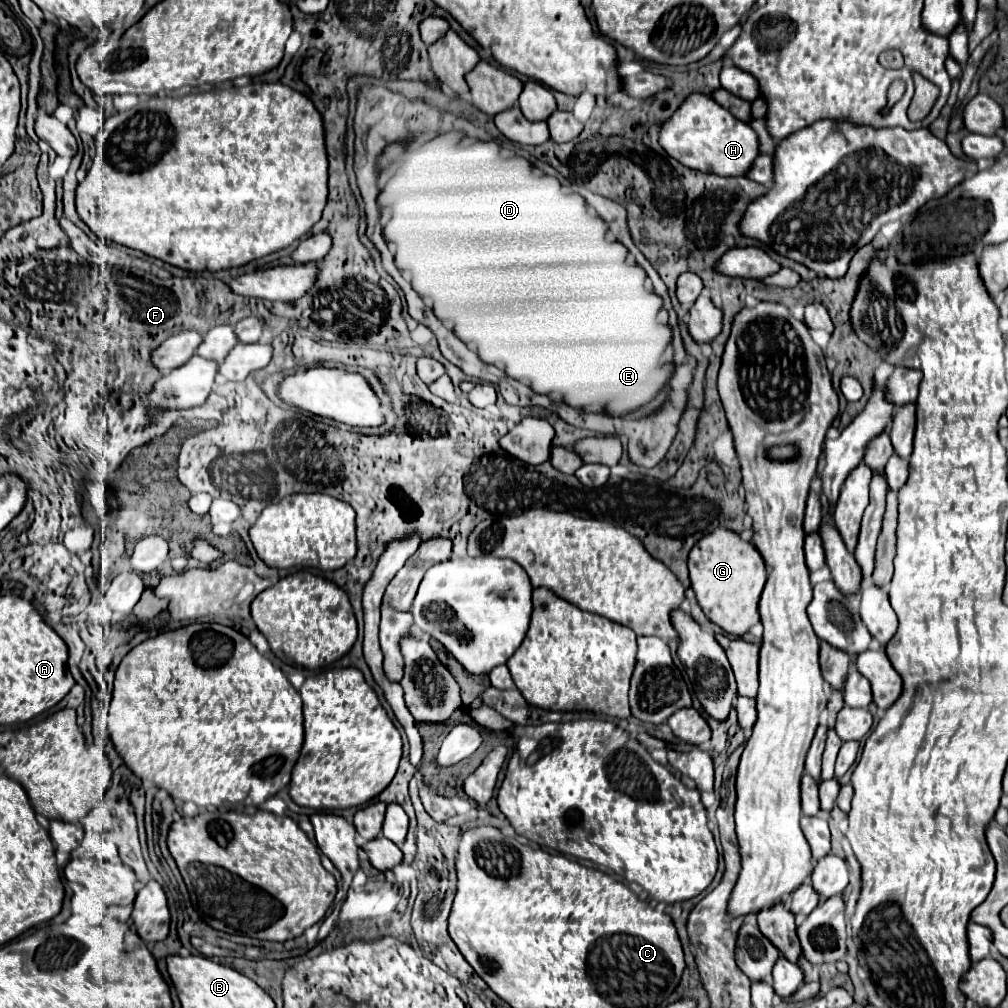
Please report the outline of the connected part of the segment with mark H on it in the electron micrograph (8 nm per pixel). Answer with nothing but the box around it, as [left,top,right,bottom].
[658,93,758,177]

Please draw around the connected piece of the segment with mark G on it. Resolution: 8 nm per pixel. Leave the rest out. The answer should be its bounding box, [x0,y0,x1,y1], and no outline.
[688,527,766,635]

